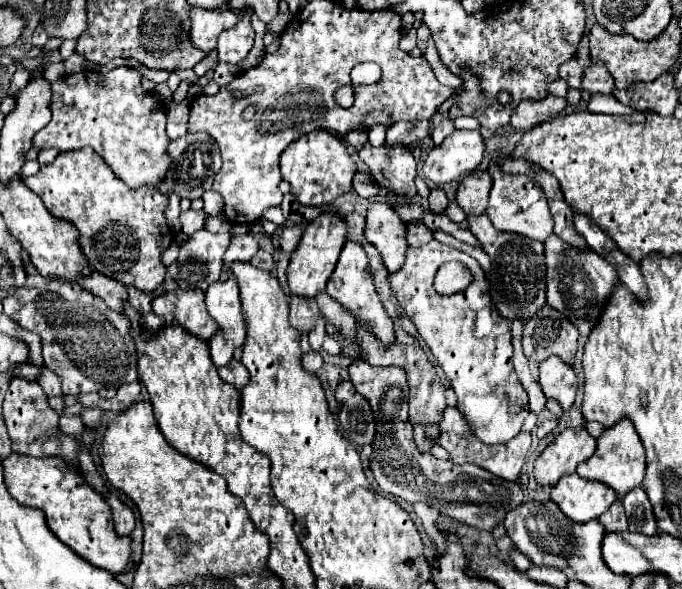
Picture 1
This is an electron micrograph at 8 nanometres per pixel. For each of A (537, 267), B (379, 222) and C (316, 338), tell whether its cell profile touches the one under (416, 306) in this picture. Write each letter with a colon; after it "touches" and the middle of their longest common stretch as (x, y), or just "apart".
A: touches (493, 302)
B: touches (404, 261)
C: apart

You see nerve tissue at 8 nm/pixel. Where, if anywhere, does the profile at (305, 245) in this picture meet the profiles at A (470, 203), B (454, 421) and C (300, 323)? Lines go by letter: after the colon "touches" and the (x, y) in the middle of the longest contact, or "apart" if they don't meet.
A: apart
B: apart
C: touches (302, 296)

